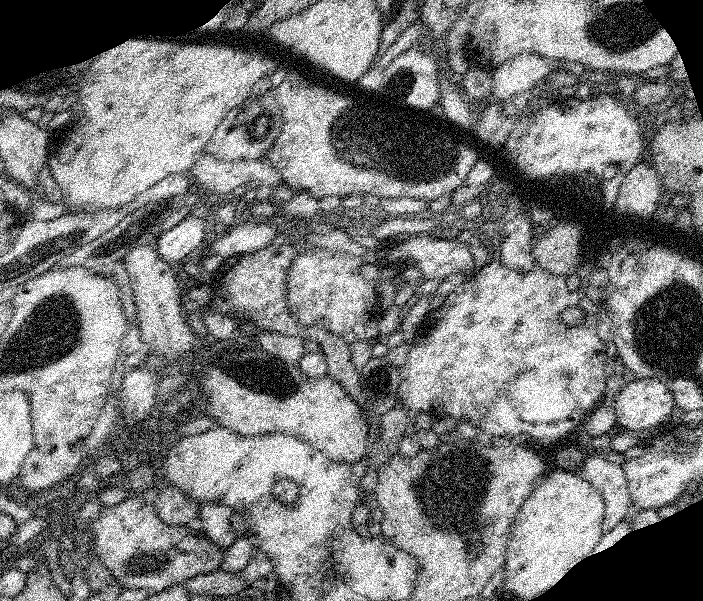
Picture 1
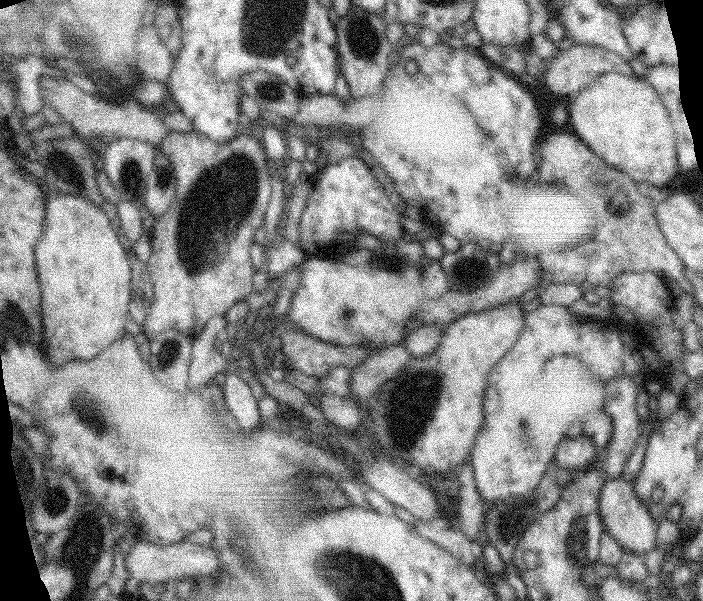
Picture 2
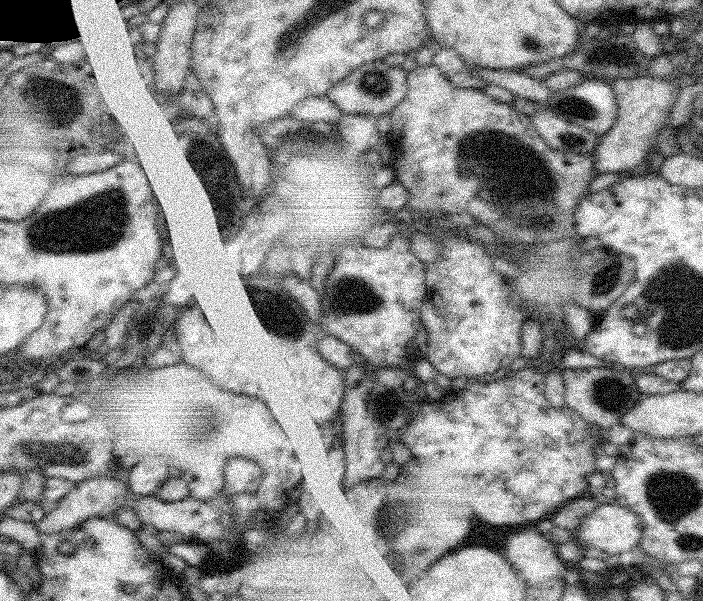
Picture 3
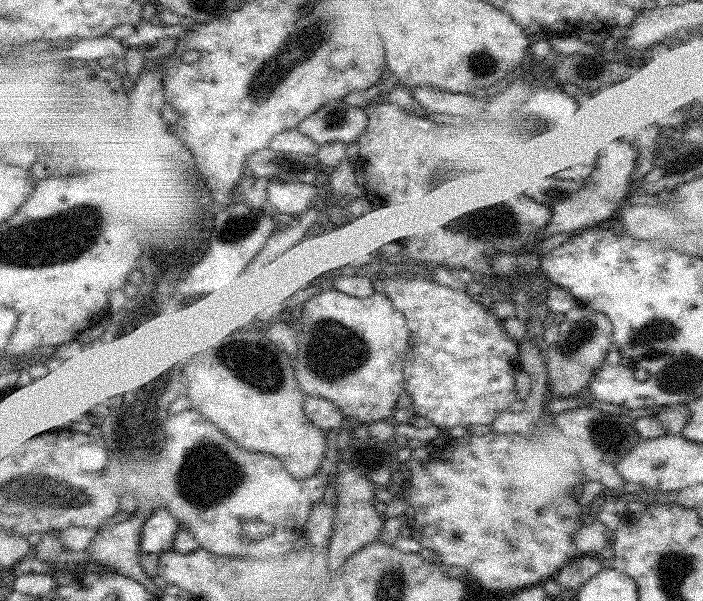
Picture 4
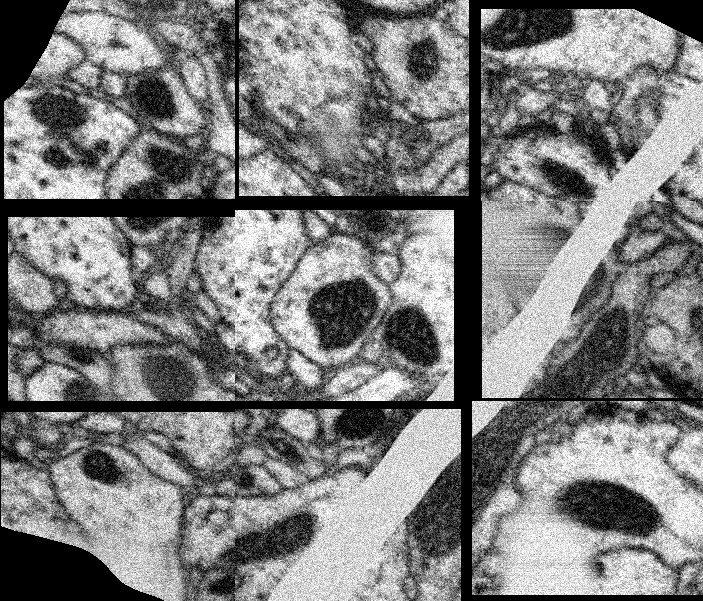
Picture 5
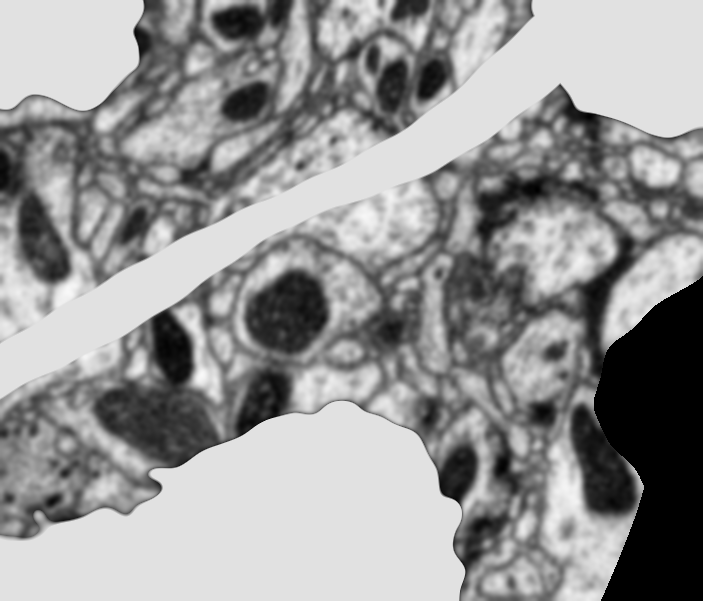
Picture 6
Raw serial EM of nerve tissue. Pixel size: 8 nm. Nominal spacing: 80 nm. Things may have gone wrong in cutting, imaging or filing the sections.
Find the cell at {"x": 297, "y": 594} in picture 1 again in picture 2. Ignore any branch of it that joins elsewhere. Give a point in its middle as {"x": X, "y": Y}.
{"x": 525, "y": 427}

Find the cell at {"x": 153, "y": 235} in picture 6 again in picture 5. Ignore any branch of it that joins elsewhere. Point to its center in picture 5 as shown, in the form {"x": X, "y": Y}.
{"x": 295, "y": 420}

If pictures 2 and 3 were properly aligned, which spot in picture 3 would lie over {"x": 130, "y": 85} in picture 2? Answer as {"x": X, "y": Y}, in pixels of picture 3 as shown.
{"x": 668, "y": 142}

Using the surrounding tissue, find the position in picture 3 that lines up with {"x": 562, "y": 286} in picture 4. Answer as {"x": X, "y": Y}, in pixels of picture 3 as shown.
{"x": 590, "y": 235}

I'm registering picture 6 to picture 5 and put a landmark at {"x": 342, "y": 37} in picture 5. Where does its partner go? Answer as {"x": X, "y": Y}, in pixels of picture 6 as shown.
{"x": 574, "y": 268}

